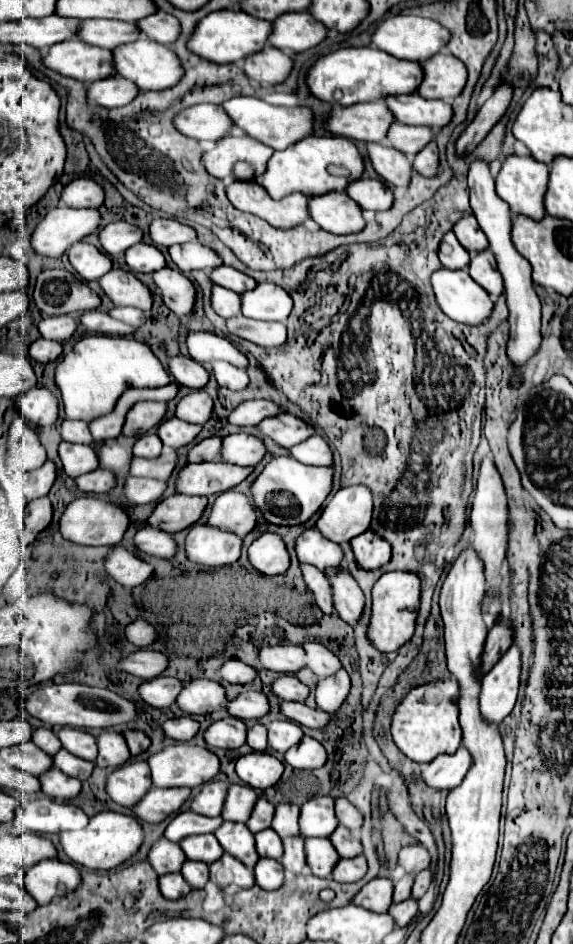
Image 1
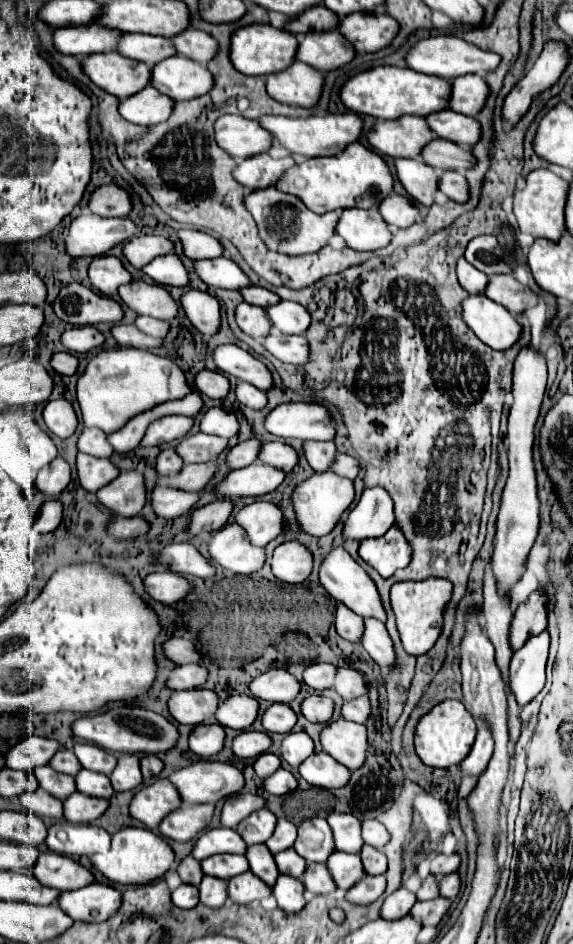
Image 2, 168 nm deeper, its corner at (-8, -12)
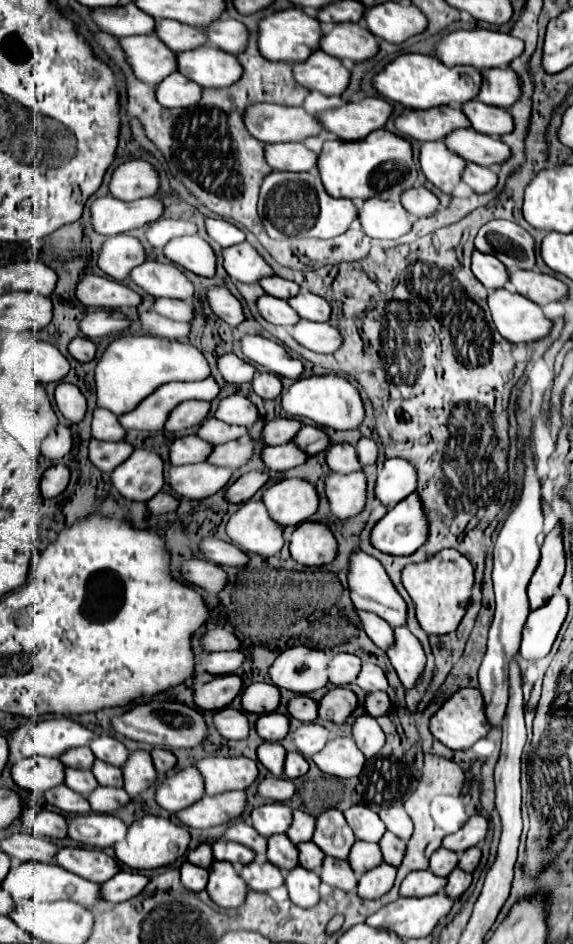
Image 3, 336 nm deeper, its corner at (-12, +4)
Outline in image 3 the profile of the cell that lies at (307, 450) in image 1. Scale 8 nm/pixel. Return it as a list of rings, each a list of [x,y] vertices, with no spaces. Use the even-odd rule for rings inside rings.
[[[361,438],[357,442],[357,456],[359,456],[359,462],[365,466],[365,464],[375,464],[377,460],[377,444],[369,438]]]

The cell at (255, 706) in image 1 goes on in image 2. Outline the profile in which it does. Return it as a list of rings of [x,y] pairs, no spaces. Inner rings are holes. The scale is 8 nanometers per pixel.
[[[273,704],[263,714],[261,720],[263,720],[263,728],[267,732],[283,732],[283,734],[287,734],[297,724],[297,714],[287,704]]]

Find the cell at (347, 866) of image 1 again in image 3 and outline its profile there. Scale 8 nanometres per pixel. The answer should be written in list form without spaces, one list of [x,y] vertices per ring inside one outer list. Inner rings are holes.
[[[381,862],[379,866],[375,866],[373,870],[365,872],[359,878],[357,884],[357,892],[361,898],[381,898],[383,894],[387,894],[395,882],[395,866]]]

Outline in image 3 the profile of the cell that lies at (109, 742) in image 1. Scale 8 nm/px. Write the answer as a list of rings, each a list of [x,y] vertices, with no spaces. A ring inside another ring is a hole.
[[[135,750],[133,754],[129,754],[121,770],[123,770],[123,788],[131,798],[143,792],[157,776],[151,756],[145,750]]]

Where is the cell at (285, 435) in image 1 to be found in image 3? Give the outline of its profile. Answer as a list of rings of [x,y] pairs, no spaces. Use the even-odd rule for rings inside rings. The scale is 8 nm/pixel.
[[[337,442],[337,444],[331,444],[327,450],[327,464],[331,470],[335,472],[355,472],[355,470],[361,470],[361,464],[357,460],[357,452],[351,444],[345,444],[345,442]]]

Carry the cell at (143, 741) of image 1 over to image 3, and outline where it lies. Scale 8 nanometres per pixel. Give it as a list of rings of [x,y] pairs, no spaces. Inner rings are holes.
[[[153,748],[151,758],[153,758],[153,766],[159,772],[159,776],[163,776],[167,770],[171,770],[175,766],[175,762],[177,762],[173,752],[169,752],[165,748]]]

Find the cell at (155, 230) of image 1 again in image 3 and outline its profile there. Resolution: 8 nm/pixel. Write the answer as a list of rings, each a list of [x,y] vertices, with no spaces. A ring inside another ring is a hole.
[[[205,218],[205,230],[221,248],[241,244],[245,240],[245,234],[235,224],[221,218]]]

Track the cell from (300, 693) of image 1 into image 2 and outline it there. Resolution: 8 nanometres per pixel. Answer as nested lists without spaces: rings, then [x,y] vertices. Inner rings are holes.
[[[309,696],[303,700],[301,704],[301,712],[303,716],[309,720],[309,722],[317,722],[317,724],[327,724],[333,716],[333,700],[331,698],[325,698],[325,696]]]

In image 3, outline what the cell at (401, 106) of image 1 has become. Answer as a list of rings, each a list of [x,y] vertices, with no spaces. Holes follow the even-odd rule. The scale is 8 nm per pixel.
[[[469,100],[467,104],[461,104],[461,112],[469,118],[471,126],[477,132],[489,136],[503,136],[513,130],[513,118],[505,108],[487,106],[479,100]]]

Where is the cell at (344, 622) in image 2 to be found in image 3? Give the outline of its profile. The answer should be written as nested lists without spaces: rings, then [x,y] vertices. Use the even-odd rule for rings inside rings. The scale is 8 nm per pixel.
[[[355,608],[355,614],[357,614],[357,618],[359,618],[363,630],[367,632],[367,636],[369,636],[379,648],[385,650],[385,648],[391,644],[391,636],[393,636],[391,626],[389,626],[383,618],[379,618],[377,614],[373,614],[373,612],[369,612],[369,610],[359,610],[359,608]]]

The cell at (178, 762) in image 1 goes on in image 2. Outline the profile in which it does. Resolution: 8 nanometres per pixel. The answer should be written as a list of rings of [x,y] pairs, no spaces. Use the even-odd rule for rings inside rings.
[[[195,762],[173,772],[169,780],[187,804],[217,804],[245,786],[243,774],[233,764],[223,762]]]

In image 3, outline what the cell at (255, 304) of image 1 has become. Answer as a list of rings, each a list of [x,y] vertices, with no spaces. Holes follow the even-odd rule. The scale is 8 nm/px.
[[[301,290],[297,296],[287,300],[291,304],[291,308],[303,318],[303,320],[311,320],[311,322],[329,322],[329,302],[317,294],[311,294],[307,290]]]

